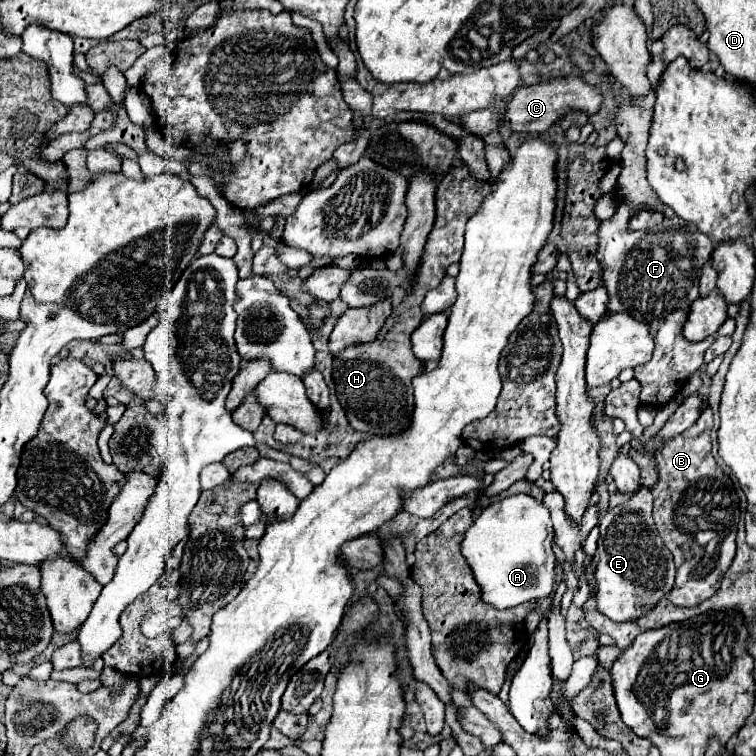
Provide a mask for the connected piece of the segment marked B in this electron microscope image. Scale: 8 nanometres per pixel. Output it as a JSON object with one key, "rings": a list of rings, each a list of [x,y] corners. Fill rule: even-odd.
{"rings":[[[706,409],[690,429],[672,437],[656,453],[658,481],[652,487],[654,521],[664,545],[674,555],[676,583],[668,599],[678,607],[696,607],[712,597],[736,553],[736,529],[740,519],[738,495],[730,477],[724,475],[710,453],[710,429],[712,411]],[[700,531],[716,531],[716,539],[704,547],[696,541]]]}

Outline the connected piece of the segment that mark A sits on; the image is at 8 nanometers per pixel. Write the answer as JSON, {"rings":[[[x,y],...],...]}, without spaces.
{"rings":[[[518,493],[514,497],[504,497],[498,503],[490,503],[480,513],[480,517],[472,523],[472,527],[466,531],[462,541],[462,555],[466,557],[468,565],[474,569],[474,577],[482,589],[482,599],[494,605],[496,609],[510,609],[522,601],[532,601],[552,593],[554,565],[556,565],[552,545],[548,545],[552,535],[554,535],[554,529],[550,525],[548,509],[542,503],[538,503],[534,497],[526,493]]]}

